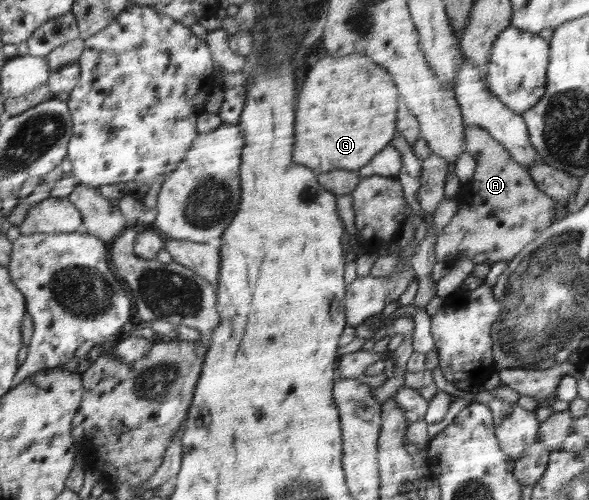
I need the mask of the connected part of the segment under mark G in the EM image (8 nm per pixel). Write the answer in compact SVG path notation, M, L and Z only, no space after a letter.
M364 55L324 57L308 73L300 91L300 115L296 115L296 163L320 172L319 183L338 197L351 194L359 184L356 172L371 161L372 156L390 145L396 131L398 92L392 74L378 67Z

